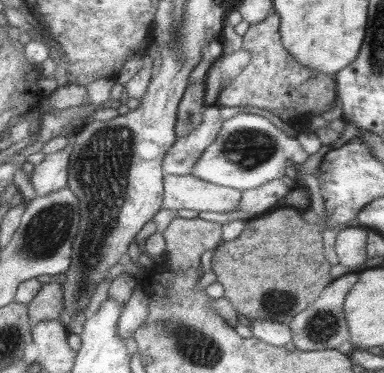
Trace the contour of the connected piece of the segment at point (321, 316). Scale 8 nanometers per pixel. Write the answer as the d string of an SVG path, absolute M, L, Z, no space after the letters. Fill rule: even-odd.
M350 272L335 280L332 280L326 289L320 294L320 297L313 301L304 311L300 311L289 323L292 330L292 343L296 349L302 351L318 351L323 349L337 349L351 341L348 322L346 319L344 304L348 292L352 286L359 280L360 272Z

